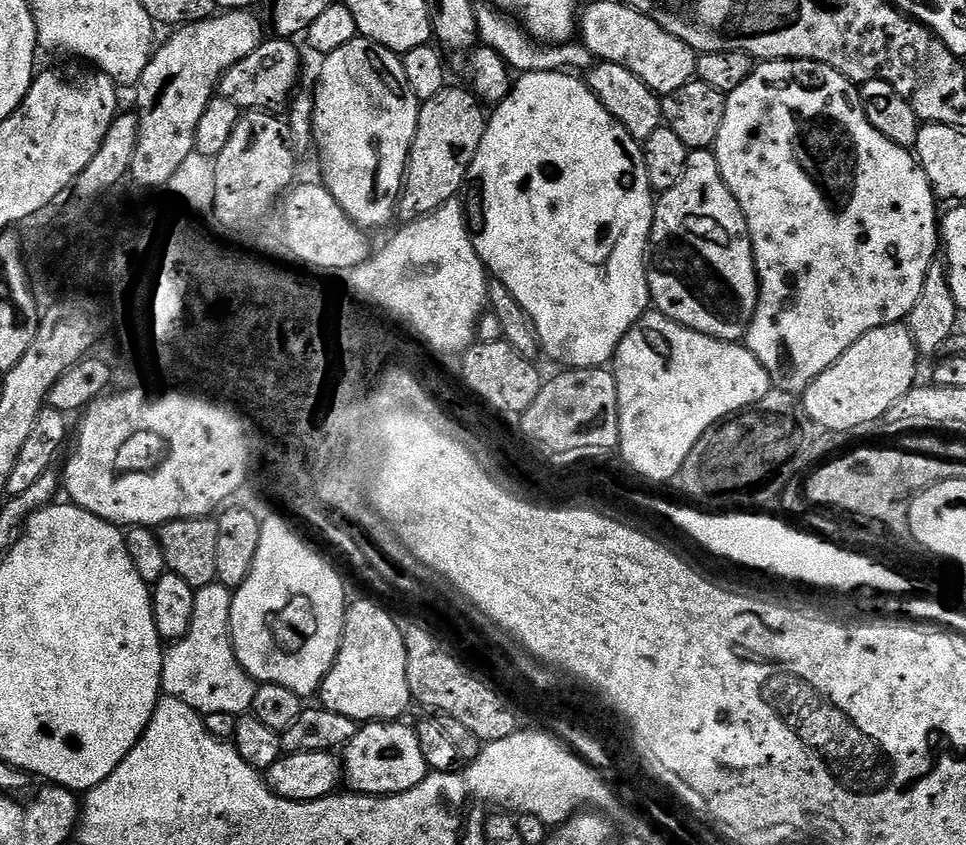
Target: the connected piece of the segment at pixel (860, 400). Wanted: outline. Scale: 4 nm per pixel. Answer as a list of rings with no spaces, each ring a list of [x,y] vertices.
[[[907,323],[878,326],[878,330],[862,334],[862,338],[858,338],[858,342],[854,342],[854,346],[850,346],[850,350],[846,350],[846,354],[842,354],[842,358],[834,362],[834,366],[822,370],[822,374],[818,374],[818,378],[814,378],[814,382],[810,382],[810,386],[804,388],[802,393],[804,413],[818,426],[831,432],[847,434],[855,428],[864,428],[867,424],[882,419],[887,412],[889,415],[898,401],[911,388],[917,387],[916,360],[918,361],[918,353]]]

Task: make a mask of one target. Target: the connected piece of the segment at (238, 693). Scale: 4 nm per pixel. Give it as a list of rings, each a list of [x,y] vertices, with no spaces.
[[[219,582],[197,589],[190,630],[164,651],[163,693],[178,698],[203,716],[210,713],[234,713],[237,716],[249,713],[258,687],[257,681],[238,662],[233,650],[232,598],[231,589]]]

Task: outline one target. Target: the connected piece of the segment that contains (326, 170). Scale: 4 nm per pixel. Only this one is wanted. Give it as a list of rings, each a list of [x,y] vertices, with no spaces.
[[[351,40],[342,50],[327,53],[323,60],[312,106],[312,134],[314,145],[320,151],[322,183],[359,228],[380,228],[390,223],[392,216],[394,220],[398,208],[422,101],[410,90],[410,82],[406,82],[403,59],[372,40]]]

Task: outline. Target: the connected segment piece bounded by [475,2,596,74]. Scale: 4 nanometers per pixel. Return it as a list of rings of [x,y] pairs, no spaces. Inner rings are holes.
[[[491,3],[476,4],[475,20],[477,37],[487,48],[494,49],[513,71],[523,74],[525,72],[556,72],[575,70],[589,71],[596,62],[595,56],[582,42],[571,40],[559,46],[545,46],[524,31],[523,27],[505,11],[496,8]]]

